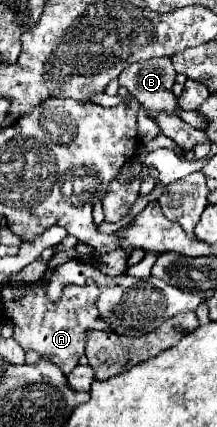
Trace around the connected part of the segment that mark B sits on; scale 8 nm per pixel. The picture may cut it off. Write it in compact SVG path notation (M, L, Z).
M152 58L148 62L136 62L118 76L124 86L146 110L148 118L156 118L160 112L176 114L178 98L172 94L176 70L170 58Z

